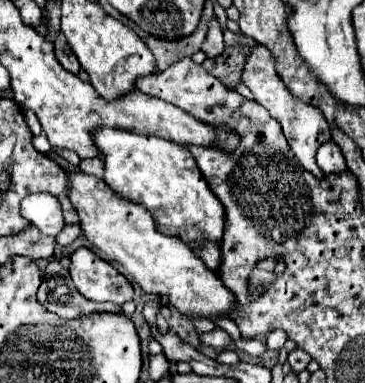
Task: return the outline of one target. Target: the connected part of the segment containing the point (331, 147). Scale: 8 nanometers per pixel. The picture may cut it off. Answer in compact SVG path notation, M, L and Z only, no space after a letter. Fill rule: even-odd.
M332 139L326 141L326 143L322 143L322 147L318 147L318 151L316 151L316 163L318 163L318 167L322 169L324 175L338 173L338 171L346 169L344 155L342 155L340 147Z

